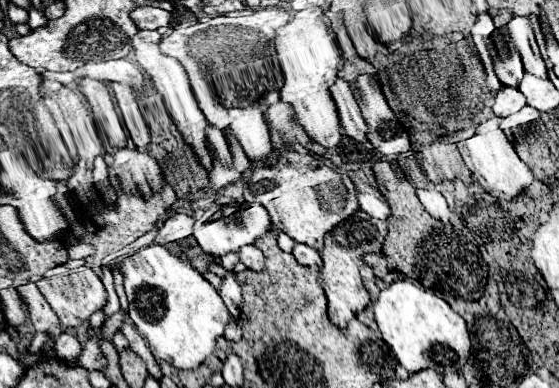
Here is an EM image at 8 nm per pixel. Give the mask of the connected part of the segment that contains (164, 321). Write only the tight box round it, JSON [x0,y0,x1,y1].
[121,245,231,369]

